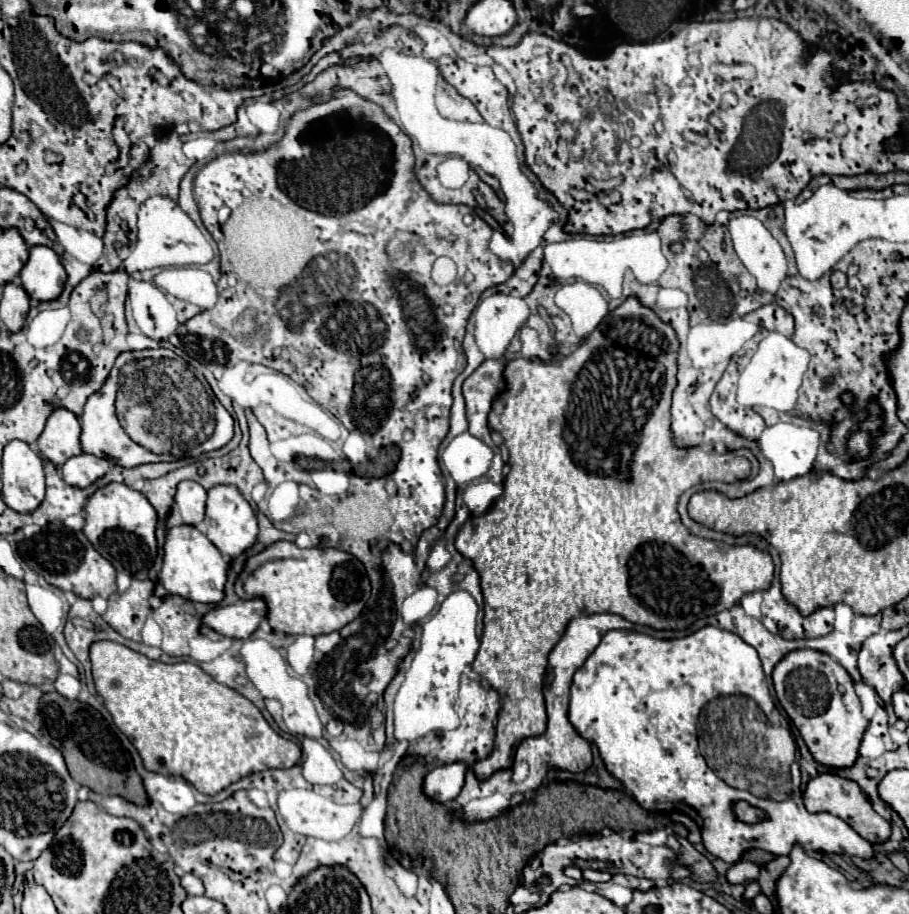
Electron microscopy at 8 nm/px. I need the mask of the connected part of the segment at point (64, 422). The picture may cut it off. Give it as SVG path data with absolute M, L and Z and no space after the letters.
M55 409L47 419L45 431L39 437L41 455L55 467L61 467L65 459L81 455L81 425L79 419L67 409Z

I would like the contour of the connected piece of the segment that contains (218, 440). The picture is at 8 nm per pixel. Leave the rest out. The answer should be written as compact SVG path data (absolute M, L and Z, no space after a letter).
M213 397L213 405L215 405L215 423L217 423L217 427L205 443L195 447L195 451L193 451L195 457L201 455L201 453L209 453L213 449L221 449L223 445L227 445L233 439L233 417L229 415L229 411L221 403L217 403L215 397Z

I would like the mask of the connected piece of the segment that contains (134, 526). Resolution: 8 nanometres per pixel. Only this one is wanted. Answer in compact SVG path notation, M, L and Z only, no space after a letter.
M109 483L95 491L85 507L85 535L91 545L105 557L117 571L127 571L135 579L147 579L149 569L157 557L157 511L147 497L127 485Z

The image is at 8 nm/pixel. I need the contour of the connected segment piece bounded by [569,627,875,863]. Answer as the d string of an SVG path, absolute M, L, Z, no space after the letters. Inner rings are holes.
M703 627L693 635L663 641L643 633L609 631L603 635L601 643L591 653L591 657L573 675L571 697L569 697L569 723L585 741L597 745L607 771L633 793L635 801L645 811L651 813L679 811L689 815L701 829L705 849L711 855L723 859L725 863L737 863L747 849L765 849L777 857L789 855L793 843L801 843L805 851L853 855L861 859L875 857L873 845L861 839L861 835L857 835L843 819L837 819L835 815L829 813L809 813L801 801L799 787L793 791L793 795L787 801L781 803L771 799L759 799L753 797L749 791L739 791L735 787L729 787L707 767L697 745L697 719L699 719L699 711L719 695L747 695L757 701L757 705L767 715L769 723L779 723L787 727L785 717L777 711L769 695L769 687L757 651L735 633L717 627ZM737 799L745 799L751 805L765 809L767 819L755 825L745 825L737 821L731 809L731 803Z

